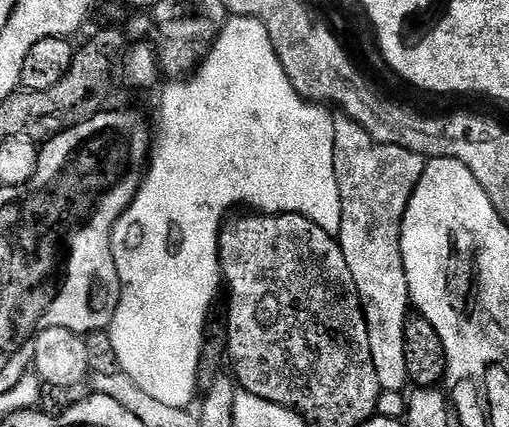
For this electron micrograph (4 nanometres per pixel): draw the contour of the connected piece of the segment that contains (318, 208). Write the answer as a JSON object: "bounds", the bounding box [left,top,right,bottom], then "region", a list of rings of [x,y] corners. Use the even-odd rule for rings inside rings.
{"bounds":[107,16,343,409],"region":[[[230,16],[221,34],[213,42],[209,56],[197,66],[188,79],[177,79],[161,93],[161,134],[156,134],[155,144],[151,149],[151,160],[147,166],[145,179],[141,189],[123,216],[113,228],[113,254],[115,267],[121,280],[121,302],[115,311],[115,319],[107,332],[119,357],[121,372],[131,378],[147,395],[159,399],[159,403],[167,403],[167,407],[189,409],[193,396],[198,396],[197,368],[201,361],[201,349],[205,345],[206,324],[211,317],[209,308],[217,297],[217,288],[222,288],[221,271],[221,226],[234,212],[236,205],[246,205],[246,210],[258,213],[298,213],[314,221],[323,231],[334,235],[340,234],[343,223],[343,203],[339,199],[339,183],[335,175],[335,117],[326,106],[301,97],[279,55],[273,46],[267,27],[254,17]]]}

